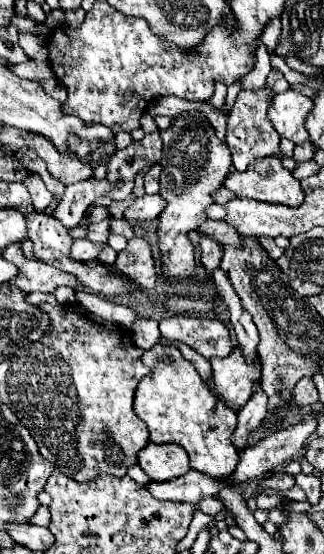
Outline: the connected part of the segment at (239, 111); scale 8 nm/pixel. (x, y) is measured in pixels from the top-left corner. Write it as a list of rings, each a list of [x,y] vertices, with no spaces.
[[[267,86],[259,90],[241,90],[241,94],[237,96],[229,112],[229,124],[227,124],[227,146],[233,154],[235,170],[245,170],[255,158],[279,154],[279,134],[275,132],[267,116],[273,98],[275,98],[275,92]]]

